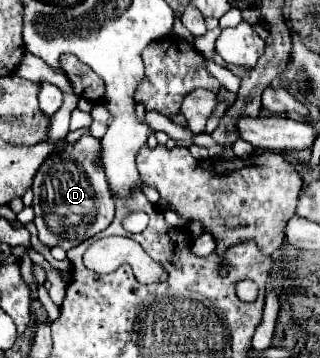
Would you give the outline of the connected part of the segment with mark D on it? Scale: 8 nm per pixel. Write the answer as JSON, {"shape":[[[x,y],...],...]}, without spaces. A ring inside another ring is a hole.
{"shape":[[[83,134],[75,144],[67,144],[65,150],[61,154],[53,154],[49,156],[43,166],[39,168],[35,180],[33,180],[33,210],[35,210],[35,226],[39,232],[39,240],[43,244],[47,244],[49,248],[53,246],[61,246],[63,250],[71,250],[75,246],[79,246],[81,242],[85,242],[87,238],[99,234],[101,230],[105,230],[115,214],[115,202],[107,184],[105,174],[99,170],[97,160],[99,160],[99,148],[101,142],[95,140],[89,134]]]}

